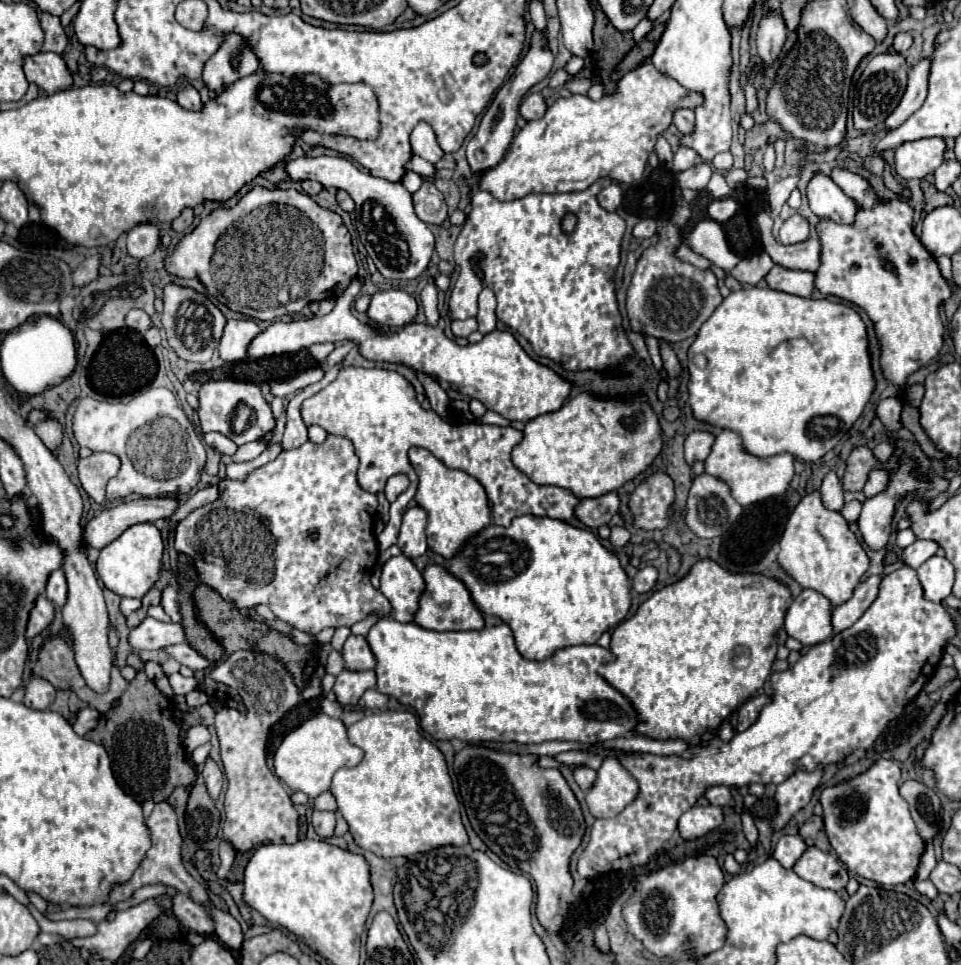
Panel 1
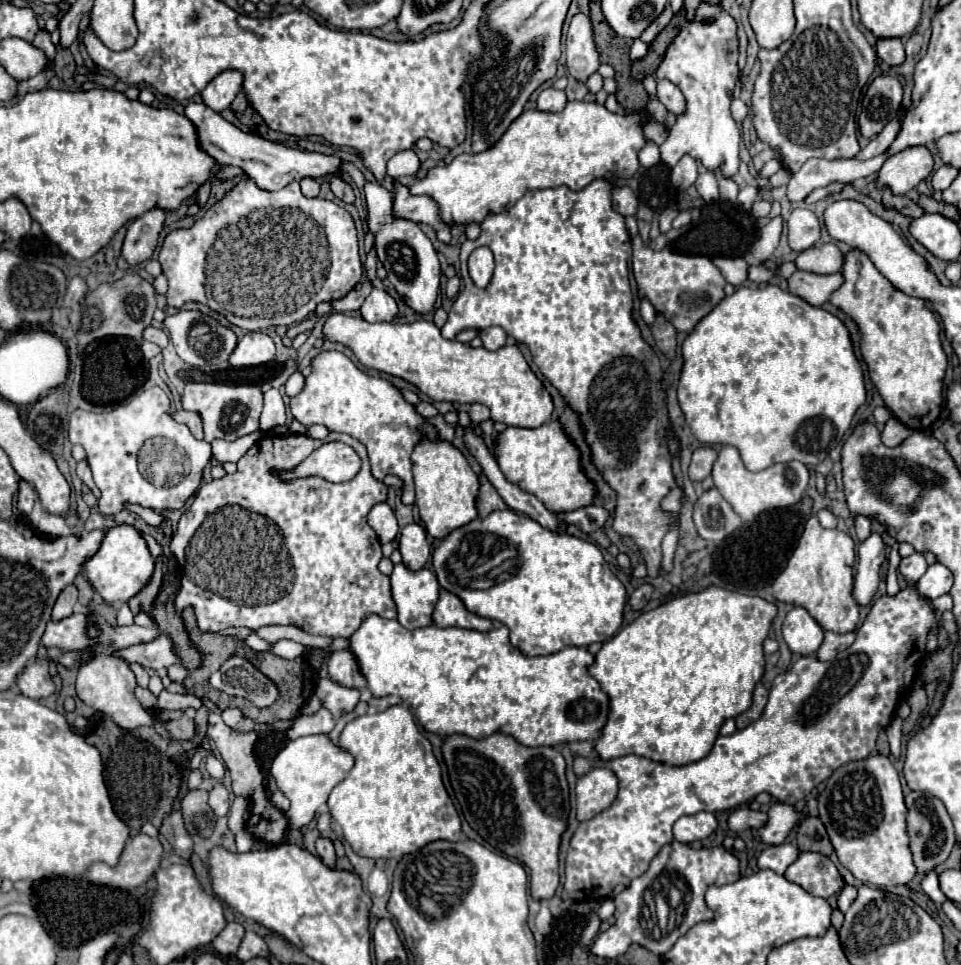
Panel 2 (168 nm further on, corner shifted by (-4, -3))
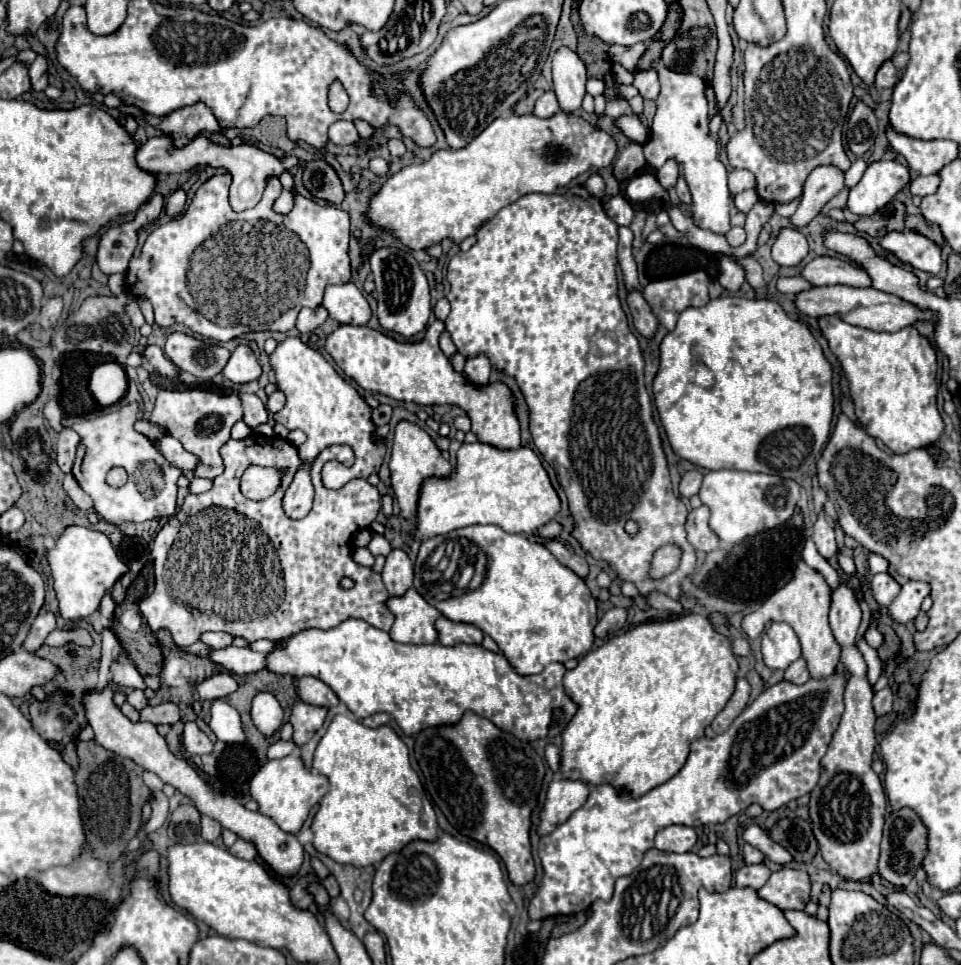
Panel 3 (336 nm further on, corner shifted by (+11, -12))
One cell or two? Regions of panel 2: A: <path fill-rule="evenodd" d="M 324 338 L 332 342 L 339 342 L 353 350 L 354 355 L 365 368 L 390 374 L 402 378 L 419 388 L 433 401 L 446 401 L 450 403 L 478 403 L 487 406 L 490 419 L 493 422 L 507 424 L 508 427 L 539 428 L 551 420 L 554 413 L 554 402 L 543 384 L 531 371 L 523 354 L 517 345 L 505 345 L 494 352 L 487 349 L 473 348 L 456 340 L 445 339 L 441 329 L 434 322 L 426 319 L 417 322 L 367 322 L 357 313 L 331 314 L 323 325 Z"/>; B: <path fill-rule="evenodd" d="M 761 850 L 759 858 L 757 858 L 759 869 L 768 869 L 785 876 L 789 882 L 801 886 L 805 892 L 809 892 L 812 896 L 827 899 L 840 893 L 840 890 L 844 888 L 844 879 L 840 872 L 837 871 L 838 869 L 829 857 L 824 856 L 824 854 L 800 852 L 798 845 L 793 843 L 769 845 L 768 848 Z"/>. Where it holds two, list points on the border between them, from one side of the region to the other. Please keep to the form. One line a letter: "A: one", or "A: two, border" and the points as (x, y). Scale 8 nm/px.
A: one
B: two, border (800, 852), (790, 864), (781, 874)

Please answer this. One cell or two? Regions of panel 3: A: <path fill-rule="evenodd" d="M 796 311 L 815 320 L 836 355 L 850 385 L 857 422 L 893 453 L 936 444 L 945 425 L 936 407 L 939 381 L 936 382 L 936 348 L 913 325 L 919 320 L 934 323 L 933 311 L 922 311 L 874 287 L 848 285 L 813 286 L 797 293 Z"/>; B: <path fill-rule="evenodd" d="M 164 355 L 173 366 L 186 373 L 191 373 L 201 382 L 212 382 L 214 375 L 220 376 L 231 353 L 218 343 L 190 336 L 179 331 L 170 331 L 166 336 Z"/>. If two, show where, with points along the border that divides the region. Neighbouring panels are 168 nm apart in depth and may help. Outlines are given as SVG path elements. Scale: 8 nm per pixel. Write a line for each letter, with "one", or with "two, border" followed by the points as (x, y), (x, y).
A: two, border (815, 320), (824, 314), (836, 314), (851, 324), (878, 331), (894, 331), (912, 325)
B: one

